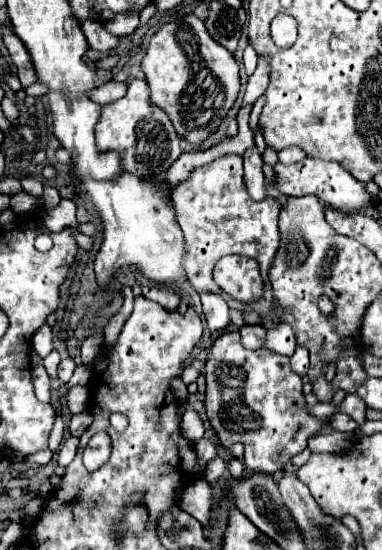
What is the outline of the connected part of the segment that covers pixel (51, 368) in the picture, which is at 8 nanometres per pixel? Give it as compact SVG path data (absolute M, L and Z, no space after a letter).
M53 350L47 357L42 360L43 366L51 378L57 378L57 368L60 361L60 354L56 350Z

